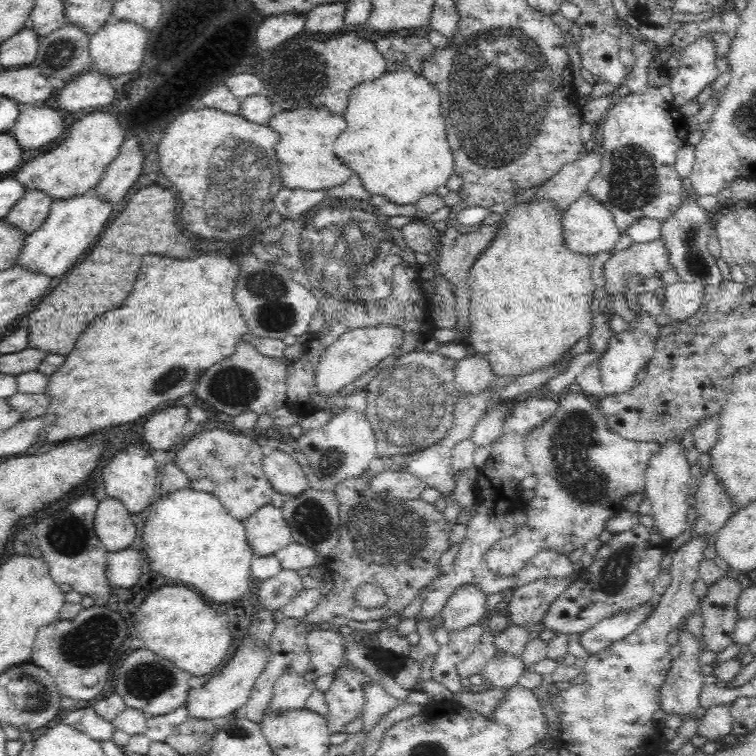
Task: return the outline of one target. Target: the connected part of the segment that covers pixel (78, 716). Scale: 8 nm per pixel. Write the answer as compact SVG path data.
M94 708L74 710L62 721L70 723L76 729L90 735L90 737L101 743L111 740L112 733L116 729L112 721L102 718L102 715L98 715Z

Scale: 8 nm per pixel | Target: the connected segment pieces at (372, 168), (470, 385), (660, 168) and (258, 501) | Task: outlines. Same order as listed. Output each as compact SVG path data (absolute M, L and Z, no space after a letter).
M402 63L378 79L358 84L349 93L349 100L348 128L335 141L333 152L362 178L370 194L384 195L400 205L416 204L419 198L434 193L455 174L455 157L441 110L442 97L422 73L417 74L410 65Z
M471 352L467 358L458 361L454 374L454 388L458 389L458 394L486 390L496 377L490 362L483 354L476 352Z
M649 87L645 94L627 95L612 103L604 113L600 127L604 137L601 147L603 164L588 184L586 192L606 205L622 232L626 232L632 222L643 217L664 223L677 212L680 202L680 180L674 171L674 164L678 149L688 144L689 127L686 117L671 102L666 101L657 88Z
M214 427L180 443L172 457L174 463L188 475L192 489L218 497L226 510L238 520L244 522L255 510L272 502L275 490L263 471L265 455L255 437Z

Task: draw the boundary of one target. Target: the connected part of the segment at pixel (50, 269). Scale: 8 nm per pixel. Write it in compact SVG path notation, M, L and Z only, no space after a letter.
M92 190L70 198L56 199L42 227L26 238L16 265L24 265L30 271L42 271L52 277L64 276L64 272L70 270L70 266L76 264L80 256L86 254L86 250L96 243L98 236L108 226L114 206L114 203Z

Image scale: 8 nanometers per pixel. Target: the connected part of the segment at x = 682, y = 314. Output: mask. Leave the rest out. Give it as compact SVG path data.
M682 280L668 285L664 294L665 312L669 312L675 323L686 320L700 308L705 287L699 282Z

